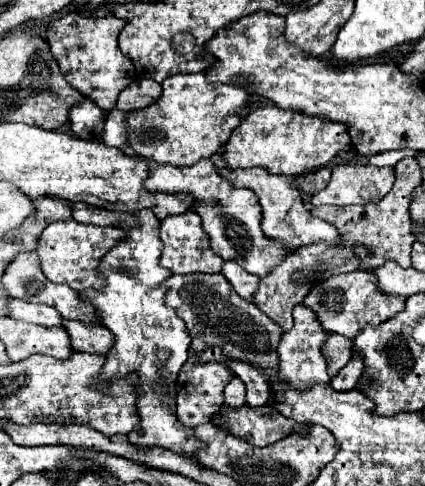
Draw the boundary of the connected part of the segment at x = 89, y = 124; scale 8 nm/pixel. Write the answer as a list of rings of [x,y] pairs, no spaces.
[[[83,96],[77,104],[69,110],[69,124],[75,136],[83,140],[103,140],[103,124],[105,124],[105,112],[89,98]]]

